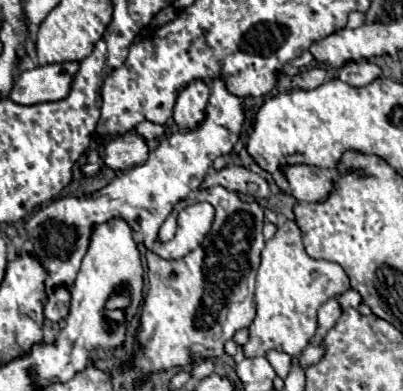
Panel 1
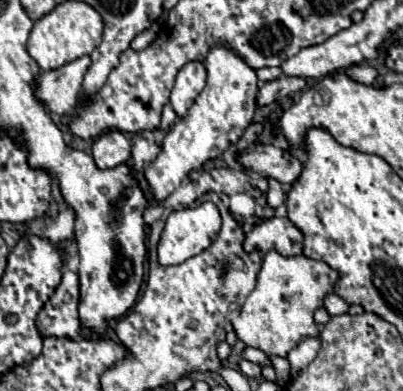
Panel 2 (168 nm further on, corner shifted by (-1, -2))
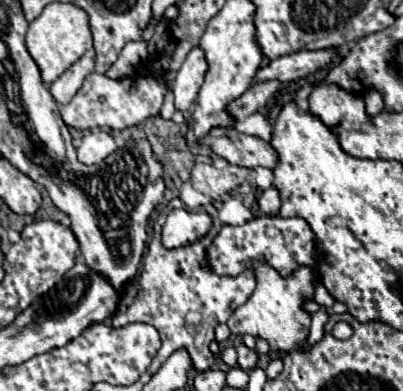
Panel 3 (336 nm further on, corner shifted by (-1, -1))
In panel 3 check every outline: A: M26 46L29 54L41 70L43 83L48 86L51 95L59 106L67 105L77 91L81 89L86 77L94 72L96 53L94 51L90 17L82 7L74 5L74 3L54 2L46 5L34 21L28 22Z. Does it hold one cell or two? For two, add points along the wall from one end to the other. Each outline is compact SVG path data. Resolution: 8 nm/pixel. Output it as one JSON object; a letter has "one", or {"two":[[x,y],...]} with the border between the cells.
{"A":{"two":[[93,50],[86,50],[47,85]]}}

